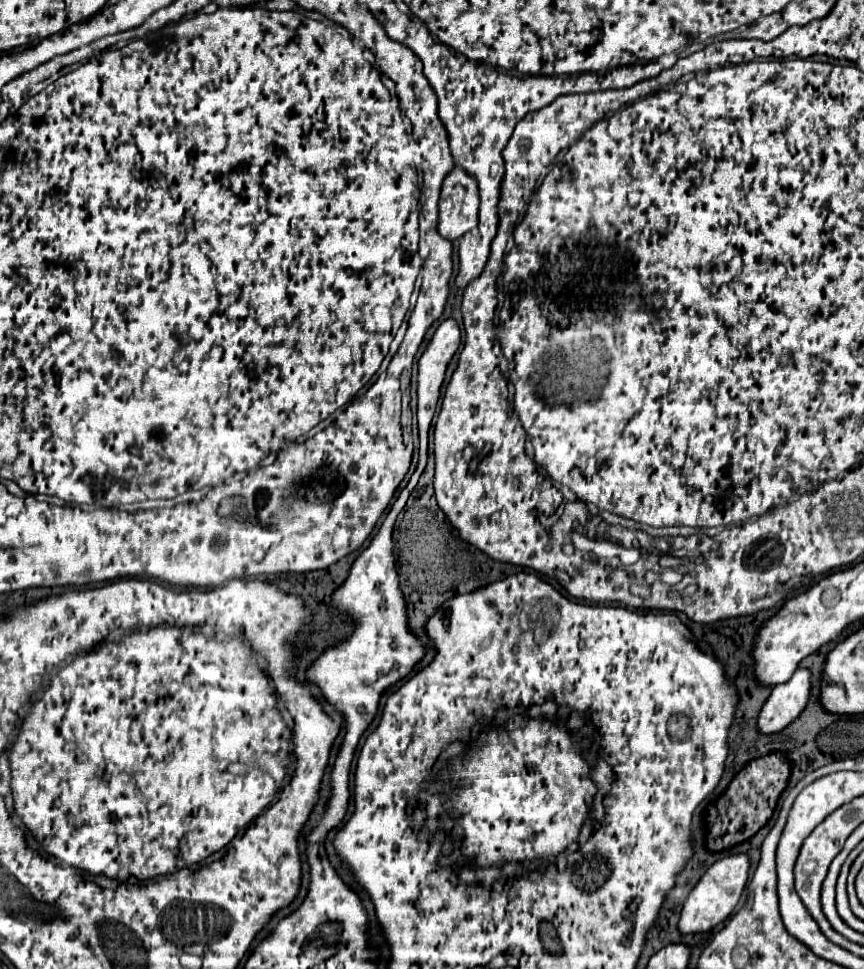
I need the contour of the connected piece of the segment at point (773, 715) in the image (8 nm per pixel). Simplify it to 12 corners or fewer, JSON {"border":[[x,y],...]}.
{"border":[[797,668],[789,682],[773,688],[757,730],[775,734],[805,708],[811,672]]}

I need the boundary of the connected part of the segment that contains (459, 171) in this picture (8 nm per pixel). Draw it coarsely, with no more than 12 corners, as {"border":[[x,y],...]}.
{"border":[[455,166],[441,186],[439,234],[475,230],[477,180]]}

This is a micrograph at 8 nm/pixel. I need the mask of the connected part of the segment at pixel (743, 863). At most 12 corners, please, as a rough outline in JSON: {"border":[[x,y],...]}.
{"border":[[749,856],[717,860],[689,892],[679,932],[701,934],[737,906]]}

